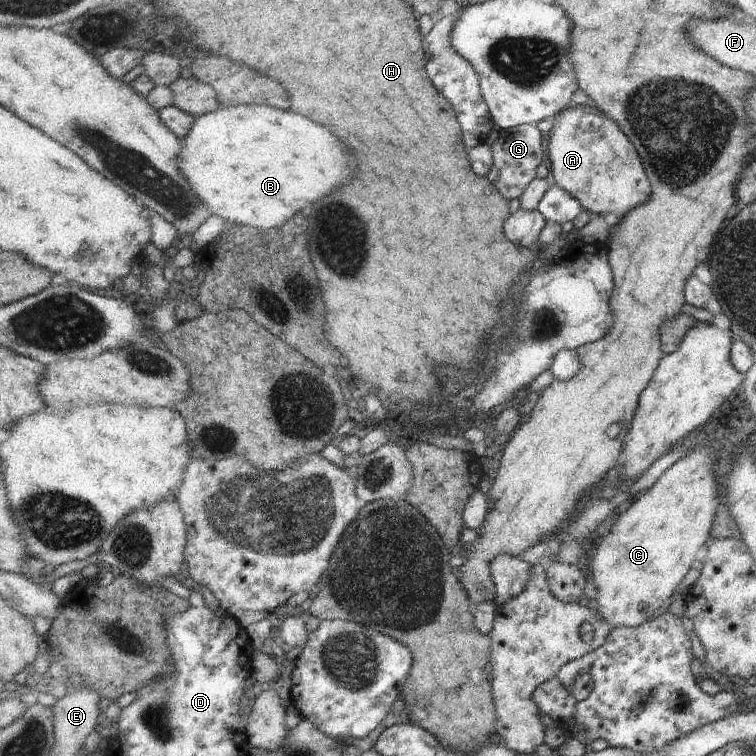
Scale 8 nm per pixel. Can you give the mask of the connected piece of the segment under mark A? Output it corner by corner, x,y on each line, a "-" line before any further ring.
594,104
569,106
563,109
549,130
548,158
556,184
581,201
594,215
627,214
643,200
648,200
650,186
633,150
617,124

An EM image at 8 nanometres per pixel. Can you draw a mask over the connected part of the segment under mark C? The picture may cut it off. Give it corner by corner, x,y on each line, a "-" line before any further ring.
707,444
699,446
697,450
693,450
692,446
692,448
685,455
666,468
651,487
638,494
635,498
632,498
623,508
621,508
620,514
615,519
615,522
603,535
603,537
598,540
598,547
595,550
595,554
593,554
592,558
588,559
588,570
590,572
589,580
592,578
592,582
597,588
595,597
598,604
597,612
610,624
611,628
633,628
639,626
647,619
653,618
653,616
656,616
656,614
664,610
666,604
669,602
669,598
671,598
671,596
674,594
673,592
675,588
679,586
679,582
681,582
681,580
683,580
683,576
687,574
689,566
693,564
695,559
700,558
701,551
711,539
710,530
712,527
712,522
716,516
716,506
719,504
719,502
723,502
720,480
718,480
716,483
715,477
713,476
713,471
711,470
713,462
717,460
717,452
719,452
717,448
711,448
711,446
707,446

